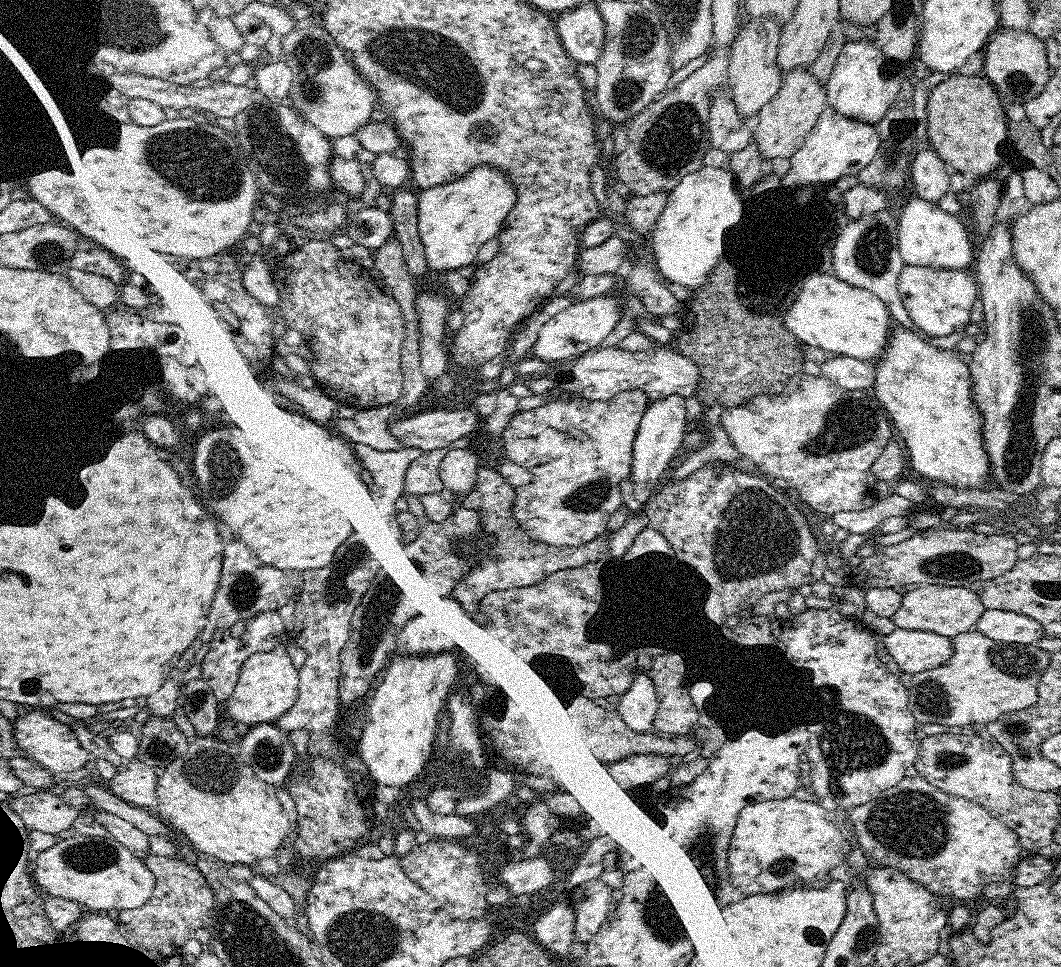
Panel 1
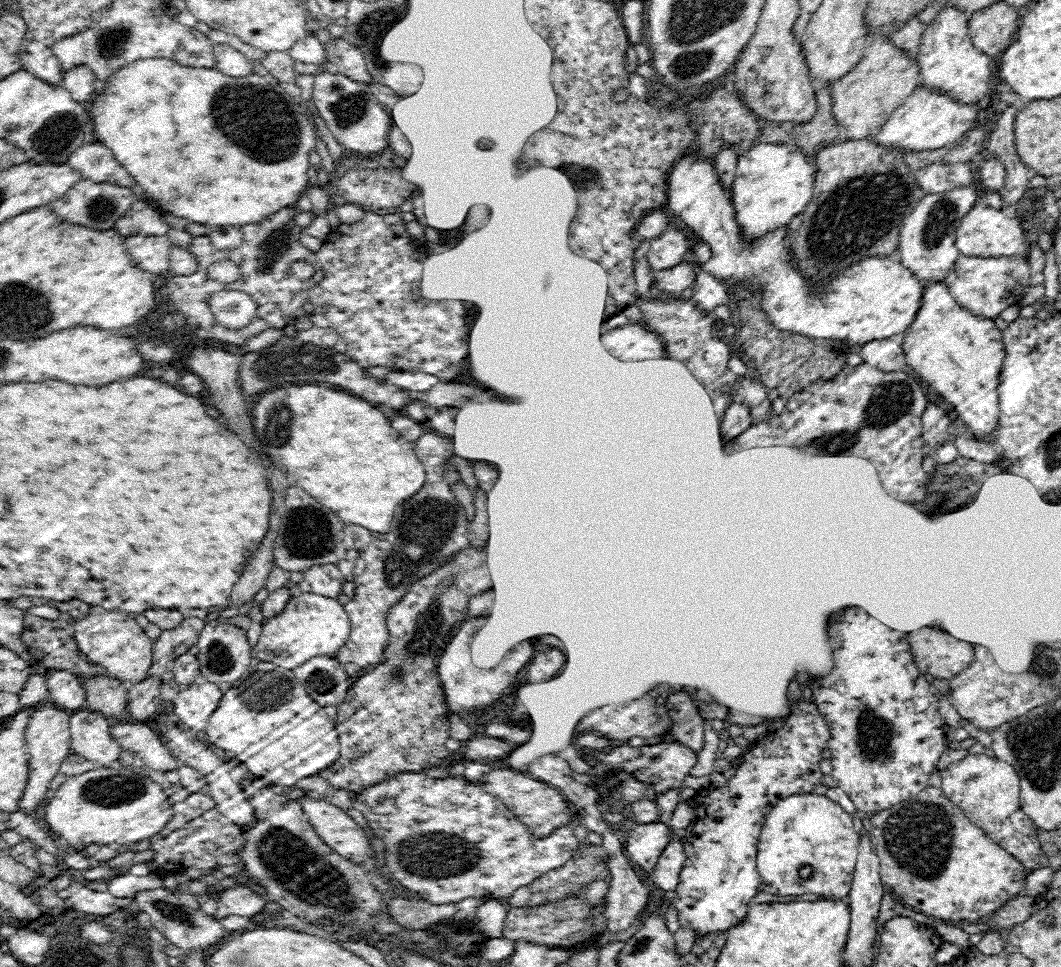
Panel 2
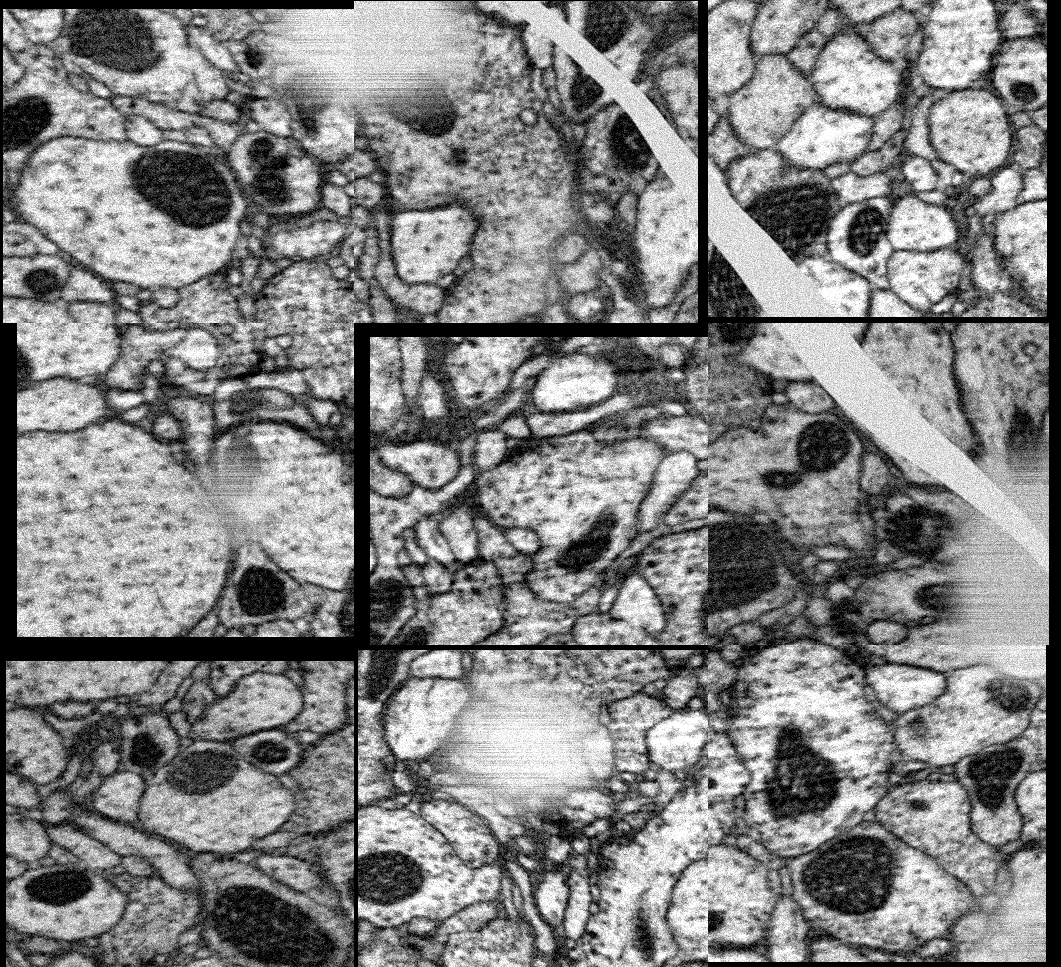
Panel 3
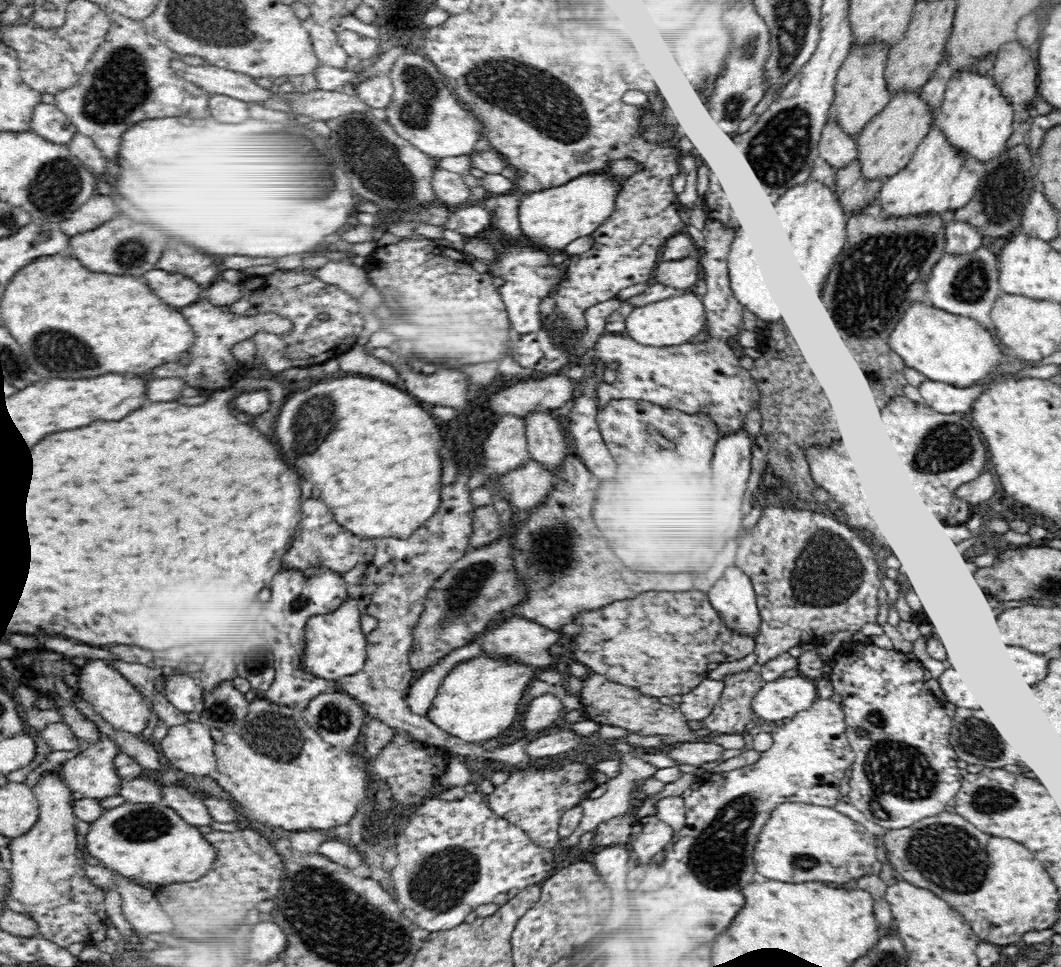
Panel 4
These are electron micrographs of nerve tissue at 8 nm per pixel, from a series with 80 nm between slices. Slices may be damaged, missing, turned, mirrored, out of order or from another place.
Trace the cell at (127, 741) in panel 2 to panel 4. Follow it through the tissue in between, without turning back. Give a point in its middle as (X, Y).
(192, 808)

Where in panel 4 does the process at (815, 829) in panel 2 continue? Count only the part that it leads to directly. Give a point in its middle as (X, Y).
(798, 829)

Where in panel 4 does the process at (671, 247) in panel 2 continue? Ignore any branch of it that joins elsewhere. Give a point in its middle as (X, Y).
(680, 274)

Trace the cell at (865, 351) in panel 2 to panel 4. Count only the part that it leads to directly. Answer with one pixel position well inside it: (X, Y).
(944, 399)

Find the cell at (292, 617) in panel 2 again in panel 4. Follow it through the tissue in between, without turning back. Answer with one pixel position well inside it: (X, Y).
(334, 646)

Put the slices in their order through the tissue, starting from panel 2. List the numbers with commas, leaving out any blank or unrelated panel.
2, 3, 1, 4

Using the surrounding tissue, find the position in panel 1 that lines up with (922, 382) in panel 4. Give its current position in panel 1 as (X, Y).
(827, 361)

